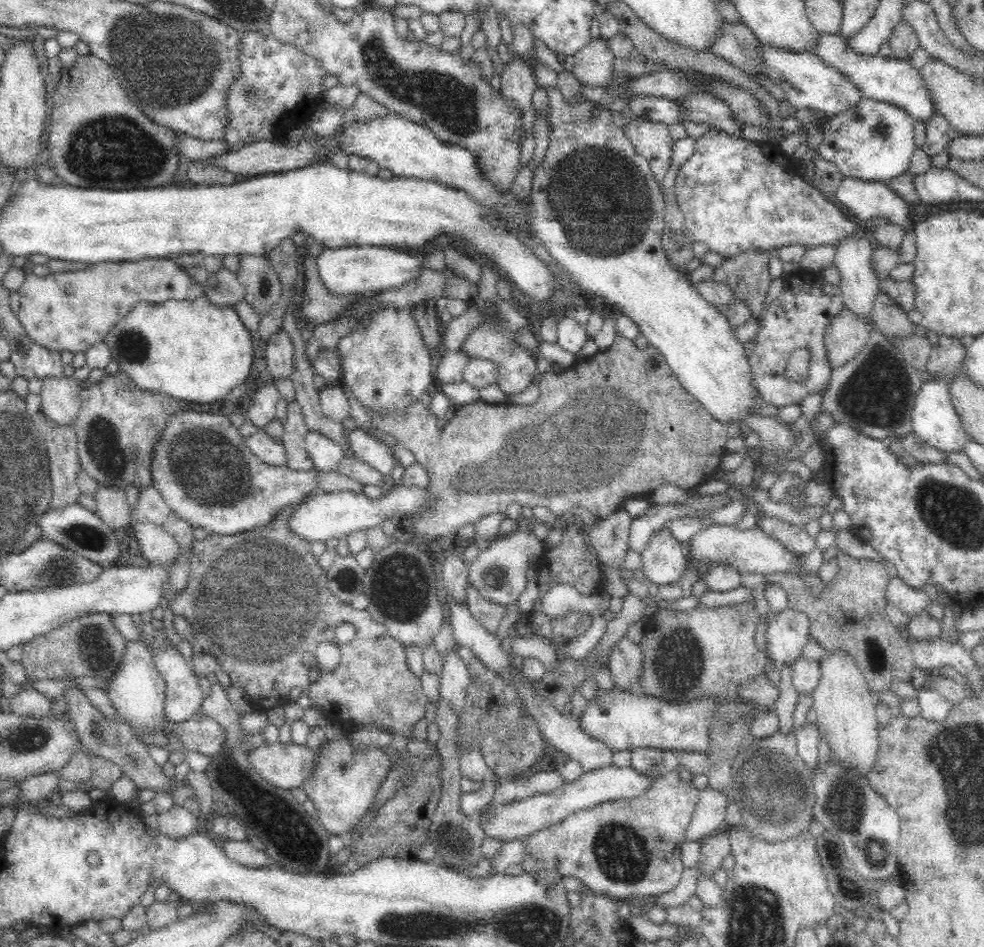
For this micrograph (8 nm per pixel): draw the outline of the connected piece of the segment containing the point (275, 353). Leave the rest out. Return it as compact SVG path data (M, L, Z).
M280 329L267 339L264 356L272 379L290 378L293 369L294 345L290 337Z

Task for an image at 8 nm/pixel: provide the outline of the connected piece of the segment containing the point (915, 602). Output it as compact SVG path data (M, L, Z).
M891 577L885 590L886 604L892 603L908 617L914 617L923 612L932 601L932 596L927 592L918 591L907 586L900 577Z

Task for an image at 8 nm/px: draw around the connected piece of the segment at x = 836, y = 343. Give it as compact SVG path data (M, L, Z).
M845 306L830 321L824 332L824 345L832 370L844 366L866 346L876 327L872 324L868 317L858 316Z

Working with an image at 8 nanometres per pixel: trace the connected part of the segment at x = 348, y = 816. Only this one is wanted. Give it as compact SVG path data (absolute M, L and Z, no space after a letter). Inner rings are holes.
M348 737L333 740L329 738L325 746L320 746L321 756L316 768L308 779L302 783L302 790L312 800L317 810L319 823L328 834L346 836L356 826L374 802L376 792L382 786L382 778L386 776L388 759L381 748L366 748L359 752Z

